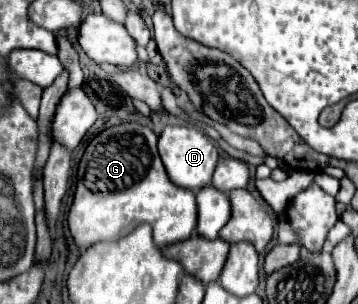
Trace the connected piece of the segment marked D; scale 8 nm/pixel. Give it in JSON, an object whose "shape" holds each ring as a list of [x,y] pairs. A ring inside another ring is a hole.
{"shape":[[[166,126],[158,138],[158,152],[164,162],[166,174],[174,184],[190,188],[192,192],[198,192],[200,188],[208,186],[212,182],[212,174],[214,174],[214,168],[218,162],[218,148],[198,128],[194,128],[194,126]]]}

